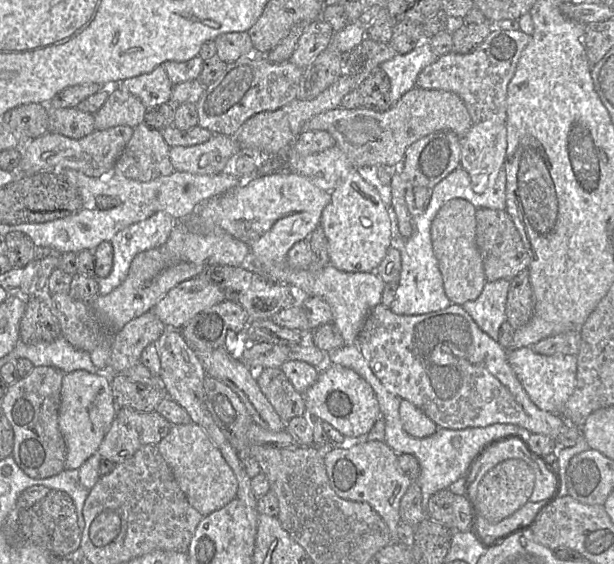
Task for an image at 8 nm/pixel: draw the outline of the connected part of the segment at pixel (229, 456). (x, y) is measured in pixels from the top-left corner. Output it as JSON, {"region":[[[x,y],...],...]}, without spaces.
{"region":[[[167,326],[165,331],[156,341],[156,345],[161,363],[159,374],[161,387],[165,390],[167,396],[186,410],[191,418],[191,422],[199,425],[221,451],[224,459],[233,470],[238,481],[237,498],[244,503],[247,517],[251,525],[257,528],[260,514],[257,510],[258,499],[254,496],[252,491],[251,478],[245,472],[237,451],[233,448],[224,433],[214,422],[211,413],[207,408],[206,395],[204,391],[204,379],[207,374],[196,355],[195,350],[188,345],[187,341],[178,329],[167,328]]]}

